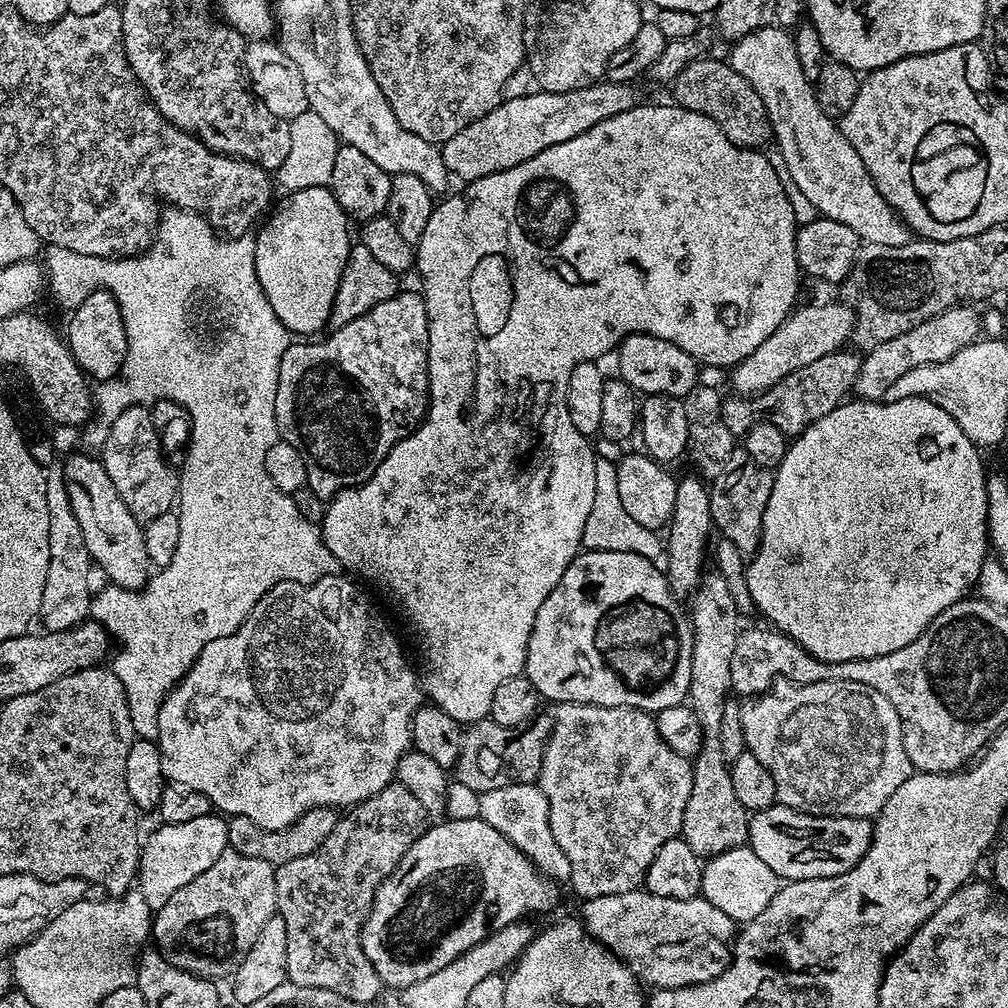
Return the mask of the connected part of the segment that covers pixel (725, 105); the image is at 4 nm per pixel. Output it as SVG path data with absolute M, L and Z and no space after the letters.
M701 58L690 62L690 66L686 66L686 70L682 70L682 74L678 74L675 80L672 81L670 91L672 91L673 97L671 96L671 99L686 112L706 114L714 122L718 122L722 134L726 134L726 138L730 138L730 142L741 146L756 146L759 145L759 140L769 139L770 132L767 127L748 128L748 96L750 100L750 89L746 78L742 78L742 74L738 74L733 70L727 59L712 59Z

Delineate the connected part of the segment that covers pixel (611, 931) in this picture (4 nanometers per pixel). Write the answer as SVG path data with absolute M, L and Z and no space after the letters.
M637 890L585 900L582 907L582 923L588 935L624 961L643 983L645 980L646 983L652 984L653 989L689 988L695 984L705 984L722 975L732 959L733 949L730 945L738 932L737 921L722 914L722 910L718 910L718 906L714 906L709 900L662 898L647 890Z

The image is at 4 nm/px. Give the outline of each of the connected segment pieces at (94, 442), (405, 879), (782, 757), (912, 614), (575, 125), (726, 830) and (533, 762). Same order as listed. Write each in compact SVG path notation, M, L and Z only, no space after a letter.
M168 206L163 209L156 235L146 252L139 256L126 256L113 258L110 256L91 256L90 254L74 254L74 250L49 247L48 268L46 264L46 284L56 295L56 300L65 310L77 308L90 294L95 292L110 292L122 310L122 322L126 326L126 342L128 353L119 374L109 380L101 380L94 388L94 418L83 427L85 449L103 449L106 434L110 426L116 421L124 410L137 406L152 406L157 401L172 401L184 410L191 423L191 441L186 455L189 458L184 464L184 470L178 476L178 512L180 518L180 534L178 536L178 550L170 562L170 566L159 569L149 579L143 588L118 588L107 586L100 593L98 591L91 597L91 619L103 624L109 637L121 640L121 656L110 664L116 677L122 682L126 690L128 705L131 708L131 718L137 737L142 740L155 741L160 735L160 709L168 698L169 692L179 685L180 681L188 675L192 665L200 657L200 652L210 642L218 638L233 636L244 625L248 615L254 610L256 603L264 597L275 584L283 584L285 580L292 580L295 584L315 584L324 576L331 576L337 571L338 565L334 554L324 541L323 531L317 525L306 522L302 514L298 514L298 506L289 493L278 490L274 482L270 482L270 474L266 474L266 454L270 446L274 446L278 439L276 419L274 418L274 394L278 390L278 370L282 362L282 354L286 354L290 343L290 333L282 322L278 322L278 314L274 314L274 306L266 298L262 286L258 282L256 273L256 242L251 235L240 234L235 238L225 238L217 229L208 223L199 212L189 212L186 208Z
M445 819L443 822L433 824L436 824L433 828L432 825L425 827L424 832L396 867L395 872L386 877L382 886L376 891L372 910L360 935L362 950L366 954L366 958L370 958L370 966L374 966L381 985L388 987L389 984L390 987L396 988L395 990L409 988L414 986L414 982L422 982L426 978L430 978L430 974L438 974L438 970L442 970L442 966L450 966L450 962L454 962L462 954L466 954L468 950L478 942L482 942L492 932L497 932L499 928L505 928L511 924L519 924L525 918L531 917L528 916L531 912L544 912L556 904L557 885L548 877L540 875L534 862L530 862L530 858L526 858L526 854L522 854L522 850L518 850L518 846L514 846L514 842L510 842L502 834L498 834L498 830L494 830L494 826L490 826L485 820Z
M823 680L807 686L793 687L791 691L789 696L782 697L777 704L771 704L768 698L760 698L749 703L752 705L746 710L743 709L740 718L745 730L747 747L758 758L758 762L762 762L762 766L766 766L775 778L779 803L789 808L797 808L799 812L807 812L809 816L862 816L865 818L879 816L890 794L894 794L894 790L898 790L898 786L902 786L902 782L906 782L914 772L904 745L904 722L900 719L898 710L894 710L886 694L878 694L878 690L870 690L870 686L862 686L862 682Z
M915 396L914 398L902 398L901 400L866 400L859 398L849 399L847 402L839 404L834 410L830 410L830 414L826 414L826 418L818 418L818 422L814 422L800 433L788 445L788 453L782 458L779 468L775 469L774 475L776 481L772 487L770 502L767 506L767 512L764 515L764 530L760 548L751 557L750 563L747 565L747 582L752 594L752 599L757 609L764 611L764 616L771 627L787 634L790 639L797 640L799 644L810 654L814 654L820 660L825 660L828 664L837 664L838 662L846 662L847 660L857 660L858 658L874 658L882 654L890 654L894 650L902 650L902 646L906 646L910 642L914 642L919 636L931 626L932 621L938 618L938 614L942 614L950 606L954 606L958 601L965 599L969 595L968 592L973 591L974 585L980 579L980 571L984 565L984 561L990 556L990 541L988 539L988 476L984 472L984 460L981 449L976 447L974 442L970 442L970 438L966 438L966 434L962 434L962 426L958 426L958 422L954 422L954 418L950 418L950 414L946 414L946 410L942 410L942 406L938 406L934 402L927 400L925 396Z
M609 80L597 81L588 87L580 87L578 90L566 92L545 92L541 90L530 96L502 100L498 107L483 115L476 122L466 126L465 130L460 130L458 134L447 140L441 147L443 160L451 175L456 175L462 182L470 182L494 174L500 170L506 170L511 166L520 165L542 150L550 146L557 145L558 142L569 141L570 138L577 137L578 134L590 130L598 122L606 118L613 117L614 114L624 113L626 110L635 107L638 102L636 92L631 83L614 83Z
M708 574L705 575L701 585L696 589L692 602L694 602L694 610L691 609L690 619L692 622L692 637L694 638L694 650L692 651L692 665L690 666L690 686L688 687L688 699L687 703L691 705L693 711L696 712L698 718L701 720L701 726L705 733L710 734L712 732L712 737L710 735L703 741L703 748L700 751L699 756L695 757L694 760L694 773L692 775L692 794L690 796L690 802L686 806L686 814L684 815L684 831L682 833L682 839L688 843L690 850L694 850L694 854L698 854L702 858L711 858L722 854L730 850L731 848L743 848L748 844L748 821L750 819L750 813L747 808L744 808L742 802L738 800L738 794L734 794L734 782L732 781L732 773L730 771L730 764L723 758L722 750L720 748L720 738L719 733L720 727L723 724L723 712L730 707L730 693L732 692L732 679L730 678L730 662L734 659L734 646L738 646L738 638L742 631L742 623L740 624L740 619L742 619L742 613L740 612L738 606L735 605L735 600L732 594L730 594L730 588L726 584L726 578L719 574Z
M490 718L479 720L465 731L462 754L454 769L455 779L478 793L511 784L531 784L540 775L544 749L551 737L552 721L548 718L537 719L516 735L513 729L498 726Z

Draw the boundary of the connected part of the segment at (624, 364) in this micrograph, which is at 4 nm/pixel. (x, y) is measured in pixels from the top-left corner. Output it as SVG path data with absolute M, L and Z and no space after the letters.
M636 332L620 344L619 356L619 379L625 380L641 395L687 398L698 387L699 370L701 371L698 361L690 354L686 354L686 350L674 346L674 342L666 342L662 338L650 336L645 332Z

